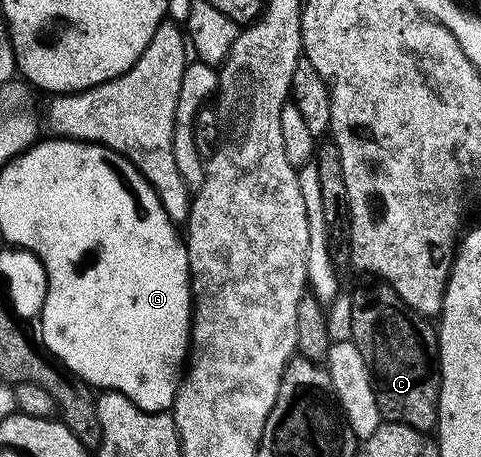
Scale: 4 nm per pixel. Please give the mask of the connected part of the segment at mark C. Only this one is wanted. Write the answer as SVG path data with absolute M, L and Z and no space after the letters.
M373 285L364 287L350 302L349 341L360 348L368 364L382 419L433 431L438 425L438 331L412 307L402 305L391 286Z

